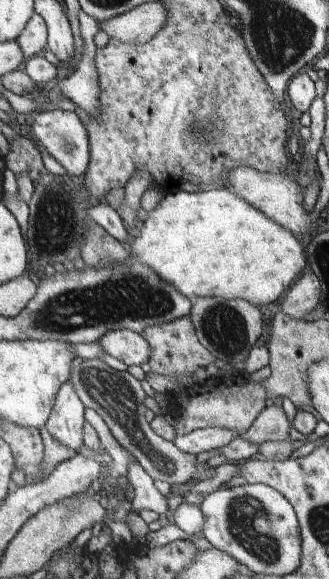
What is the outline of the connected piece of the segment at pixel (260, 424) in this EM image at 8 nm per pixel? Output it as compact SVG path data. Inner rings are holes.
M271 405L261 409L254 425L242 437L256 445L265 441L287 441L289 428L281 407Z

